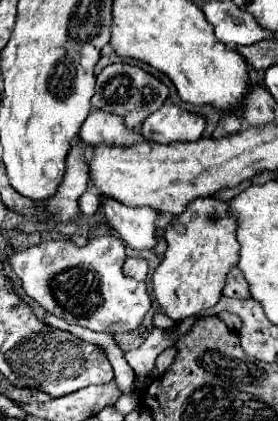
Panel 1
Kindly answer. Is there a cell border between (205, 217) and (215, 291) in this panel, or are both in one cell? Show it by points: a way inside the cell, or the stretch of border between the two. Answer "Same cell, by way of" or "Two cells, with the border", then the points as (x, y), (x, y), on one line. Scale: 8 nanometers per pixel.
Same cell, by way of (218, 270)

